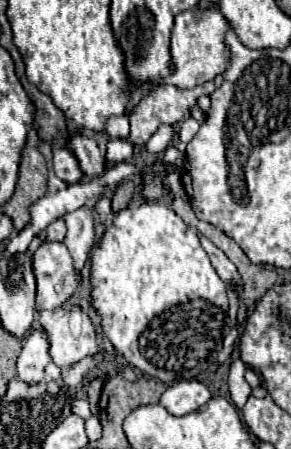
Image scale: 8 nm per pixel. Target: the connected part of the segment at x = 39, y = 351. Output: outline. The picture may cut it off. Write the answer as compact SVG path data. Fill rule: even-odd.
M31 330L25 338L23 352L17 358L17 374L29 386L45 380L45 366L51 362L49 342L43 330Z

